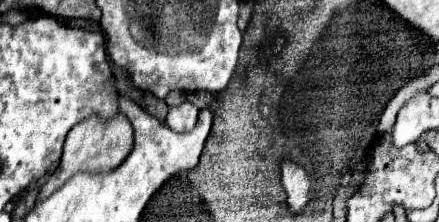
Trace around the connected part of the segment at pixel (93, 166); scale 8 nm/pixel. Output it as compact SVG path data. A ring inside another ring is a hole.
M116 114L108 122L100 122L96 118L86 118L84 122L76 124L68 132L66 150L62 154L62 160L60 160L58 168L50 174L50 178L46 180L46 184L40 188L40 194L38 194L36 202L42 202L44 198L52 196L70 176L78 174L78 172L94 172L94 174L98 174L98 172L110 172L110 170L114 170L130 154L132 142L134 142L132 126L130 126L130 122L128 122L128 118L124 114Z

